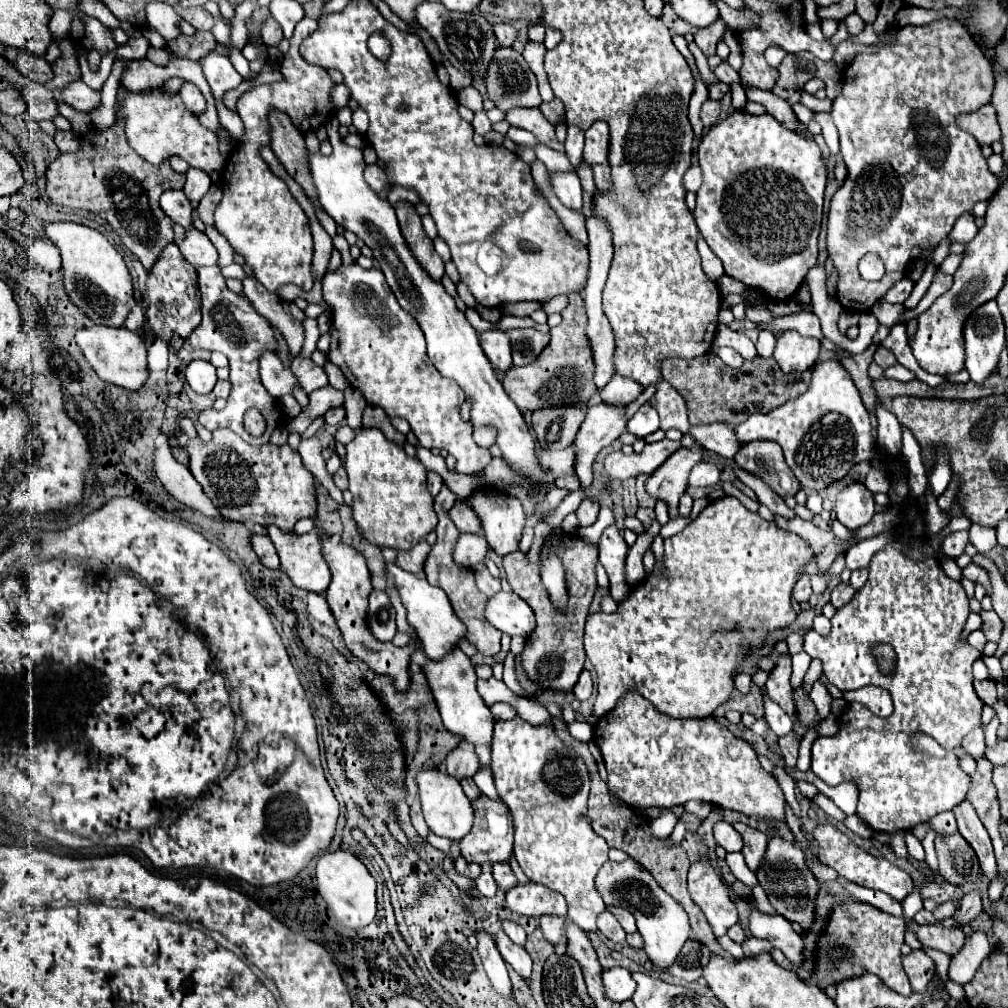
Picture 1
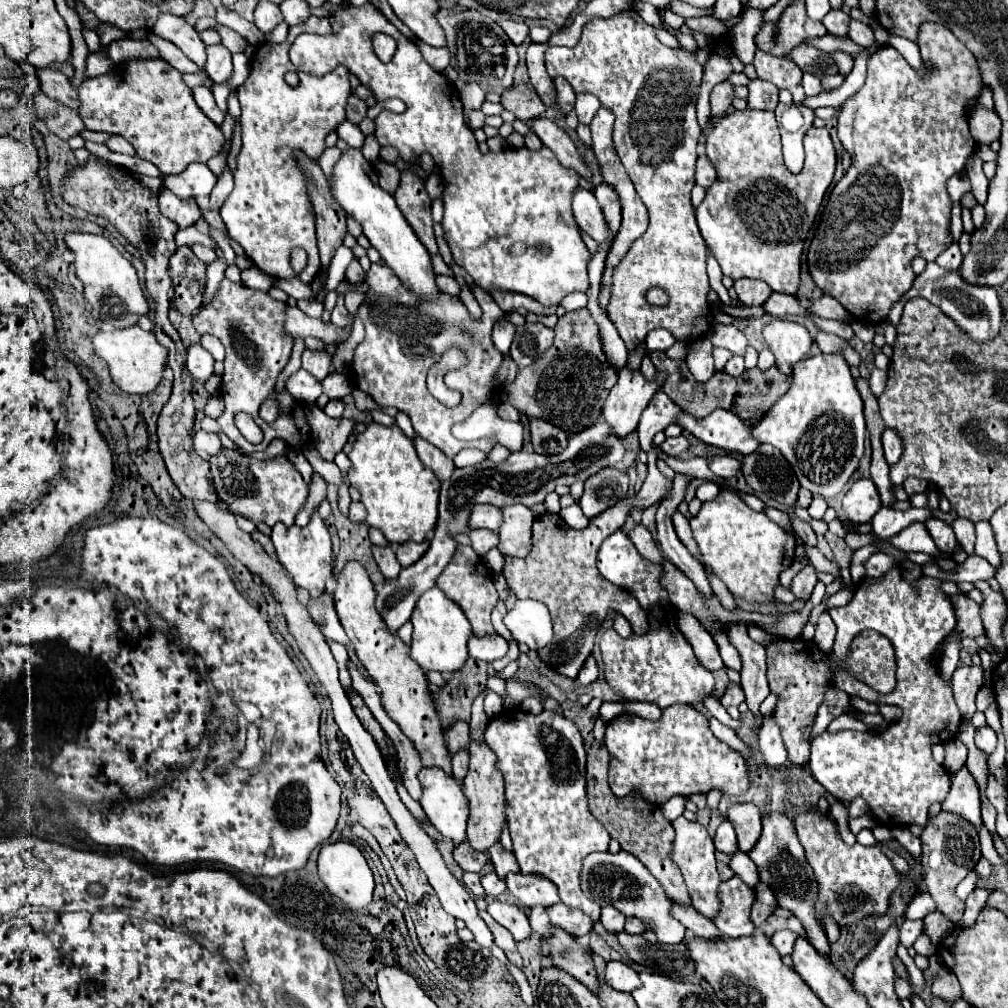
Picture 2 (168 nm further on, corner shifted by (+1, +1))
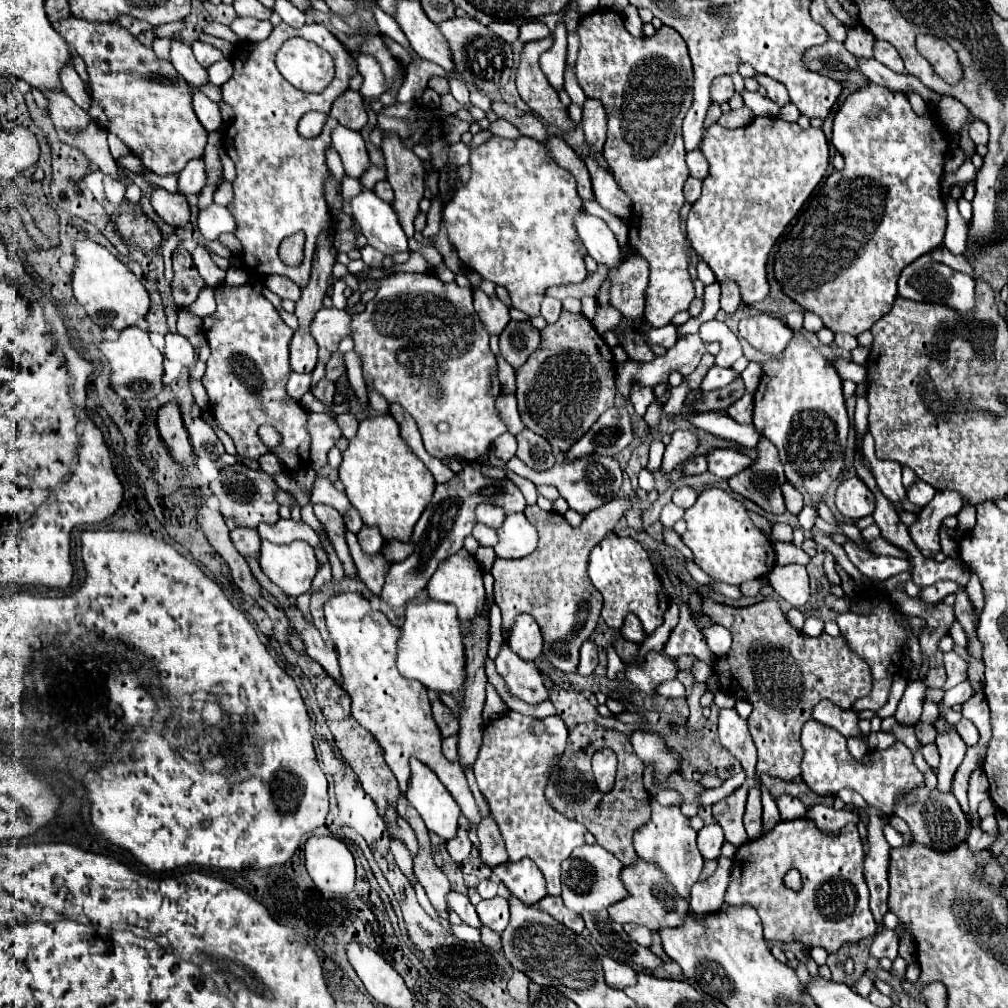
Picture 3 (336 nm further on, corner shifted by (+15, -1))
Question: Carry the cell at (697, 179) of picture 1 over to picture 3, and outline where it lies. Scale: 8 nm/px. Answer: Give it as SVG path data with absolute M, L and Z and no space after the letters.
M699 148L687 154L687 166L689 166L689 172L691 172L691 176L695 176L695 178L703 180L703 178L707 176L709 164L707 164L707 160L705 160L705 156L703 156L703 152L701 152Z

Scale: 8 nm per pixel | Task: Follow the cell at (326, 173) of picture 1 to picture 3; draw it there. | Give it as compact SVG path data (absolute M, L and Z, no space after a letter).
M363 190L355 200L351 200L351 206L353 220L359 222L361 234L369 240L369 246L381 250L385 256L409 250L407 236L391 204L377 198L375 192Z

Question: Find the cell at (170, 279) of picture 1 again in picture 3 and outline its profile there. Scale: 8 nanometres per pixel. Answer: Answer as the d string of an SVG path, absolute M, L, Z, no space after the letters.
M177 246L177 250L173 252L173 270L175 270L175 278L171 282L173 288L173 300L177 306L189 306L195 302L197 294L207 286L203 282L203 278L199 276L191 254L187 252L187 248Z

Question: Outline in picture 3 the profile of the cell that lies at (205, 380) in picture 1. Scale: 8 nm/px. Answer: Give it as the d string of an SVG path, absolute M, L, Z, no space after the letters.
M165 334L165 358L191 368L195 364L195 348L181 334Z

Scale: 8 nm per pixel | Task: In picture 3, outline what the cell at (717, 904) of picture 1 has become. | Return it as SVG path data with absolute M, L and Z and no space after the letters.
M651 798L651 820L633 834L633 846L641 858L661 866L661 870L665 870L669 882L673 882L677 892L683 898L689 898L691 886L699 880L703 856L697 850L697 832L691 828L689 818L681 814L679 806L663 806L655 798Z

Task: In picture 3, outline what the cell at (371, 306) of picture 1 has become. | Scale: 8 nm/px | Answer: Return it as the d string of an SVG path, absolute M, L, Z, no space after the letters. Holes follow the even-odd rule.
M397 272L397 274L391 274L383 280L367 280L369 288L377 286L377 296L367 304L367 310L365 314L353 314L353 340L355 340L355 350L361 354L363 358L363 370L365 374L373 380L373 388L385 396L387 402L397 402L401 404L417 422L419 426L419 432L423 436L423 444L425 444L425 450L435 456L435 458L445 458L445 456L453 456L453 458L459 458L459 460L465 460L465 462L475 462L479 460L481 456L489 454L491 450L491 444L497 436L501 436L503 432L507 432L507 426L505 422L501 420L497 408L495 408L495 400L497 396L501 394L499 390L499 378L497 378L497 360L495 360L495 354L491 352L489 348L489 332L485 330L483 322L479 320L477 312L473 310L473 300L471 300L471 288L459 288L455 282L441 282L435 274L405 274L405 272ZM441 392L441 396L437 398L435 394ZM439 422L447 422L449 424L449 432L441 434L437 430L437 424Z

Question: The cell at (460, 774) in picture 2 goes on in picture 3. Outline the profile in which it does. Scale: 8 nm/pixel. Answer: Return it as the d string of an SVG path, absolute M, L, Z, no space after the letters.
M457 734L449 736L449 738L443 738L443 754L453 762L459 760L459 756L457 756Z

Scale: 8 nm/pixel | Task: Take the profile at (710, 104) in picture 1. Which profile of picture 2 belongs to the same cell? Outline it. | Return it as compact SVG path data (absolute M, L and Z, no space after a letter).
M729 82L717 84L711 92L711 118L723 116L731 108L733 98L735 98L735 94L733 94L733 86Z

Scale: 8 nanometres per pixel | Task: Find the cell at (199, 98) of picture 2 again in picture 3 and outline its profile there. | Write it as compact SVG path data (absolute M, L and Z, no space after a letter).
M201 90L193 92L193 108L195 108L199 122L203 124L203 128L207 132L215 132L215 130L223 128L219 106L213 100L209 100Z

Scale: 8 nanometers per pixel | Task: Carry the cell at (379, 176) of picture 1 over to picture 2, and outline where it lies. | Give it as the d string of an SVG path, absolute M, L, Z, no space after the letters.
M377 162L377 172L379 172L379 186L393 194L399 186L399 170L393 166L393 164L387 164L387 162Z

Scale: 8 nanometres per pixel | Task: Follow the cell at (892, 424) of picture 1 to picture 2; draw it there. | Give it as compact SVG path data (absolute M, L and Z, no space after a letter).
M887 428L883 434L883 448L885 448L885 458L889 464L895 464L901 458L903 452L903 442L901 436L897 436L897 432L893 428Z

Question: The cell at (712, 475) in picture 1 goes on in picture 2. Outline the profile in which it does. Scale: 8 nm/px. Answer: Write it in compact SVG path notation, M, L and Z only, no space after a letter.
M709 456L707 458L707 464L709 464L709 470L719 476L719 478L731 478L737 474L737 470L741 468L741 460L737 458L731 458L731 456Z

